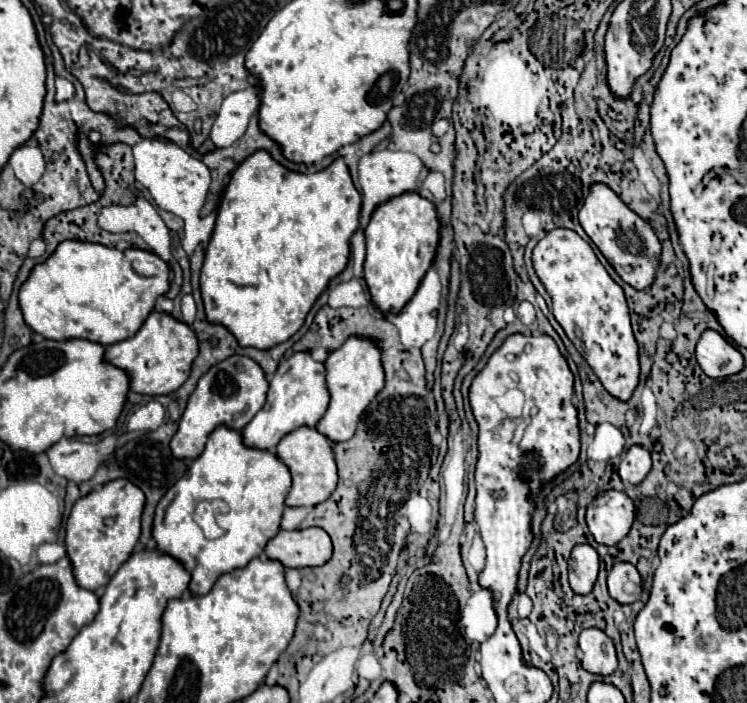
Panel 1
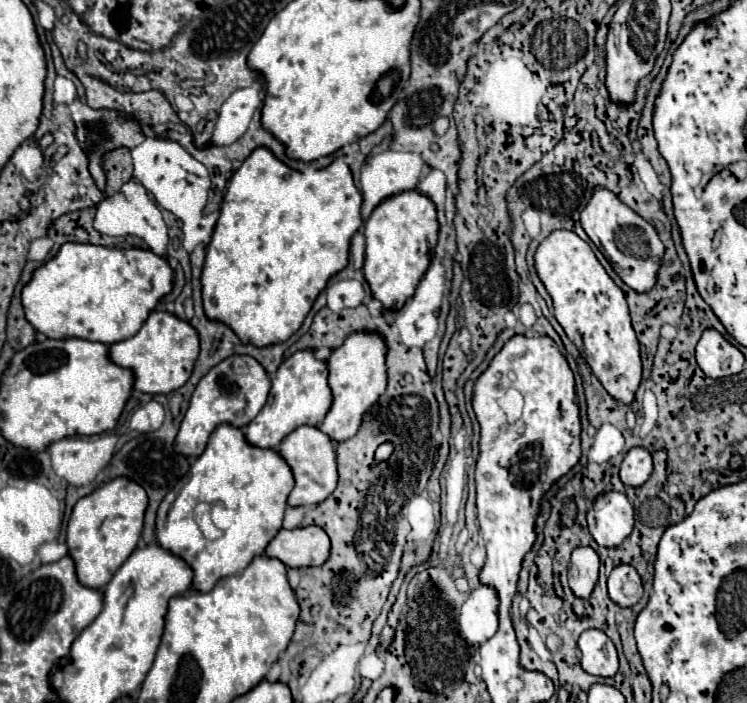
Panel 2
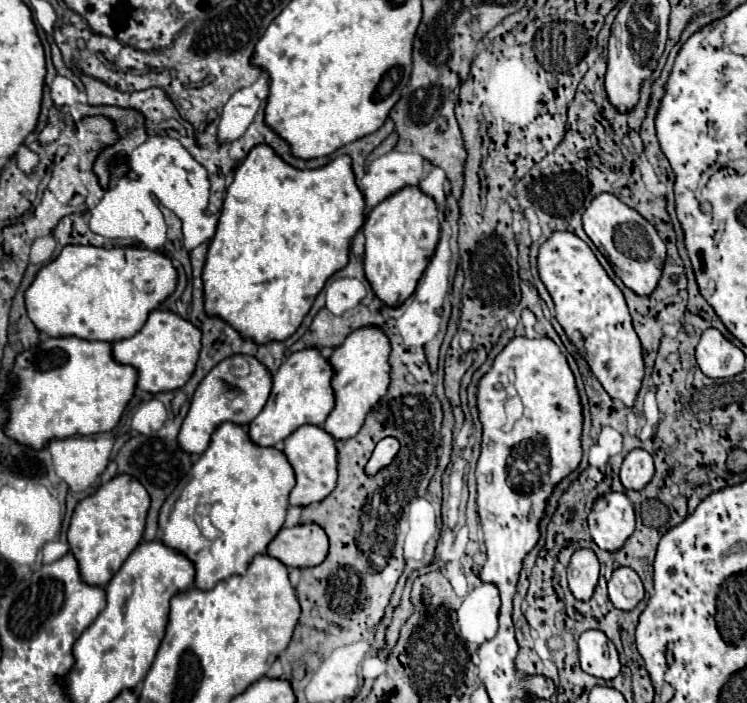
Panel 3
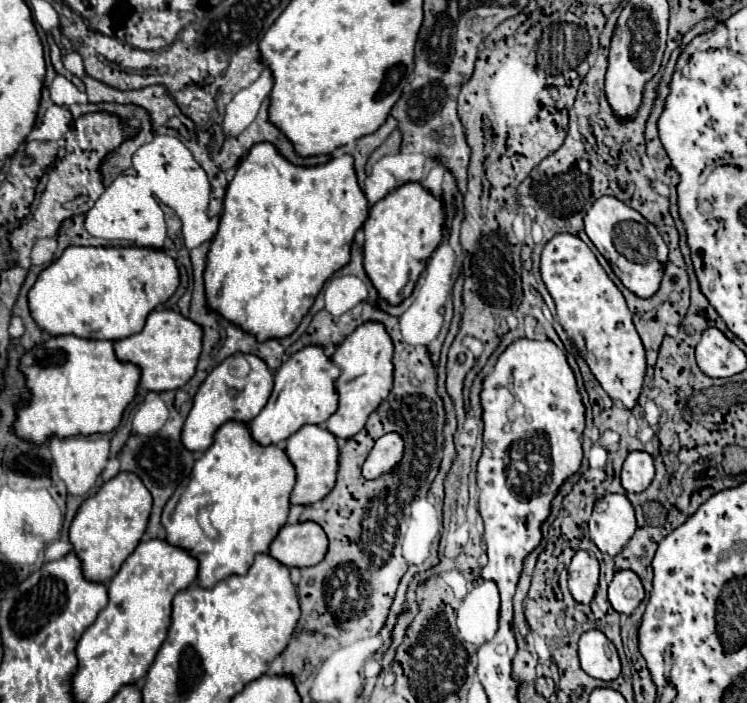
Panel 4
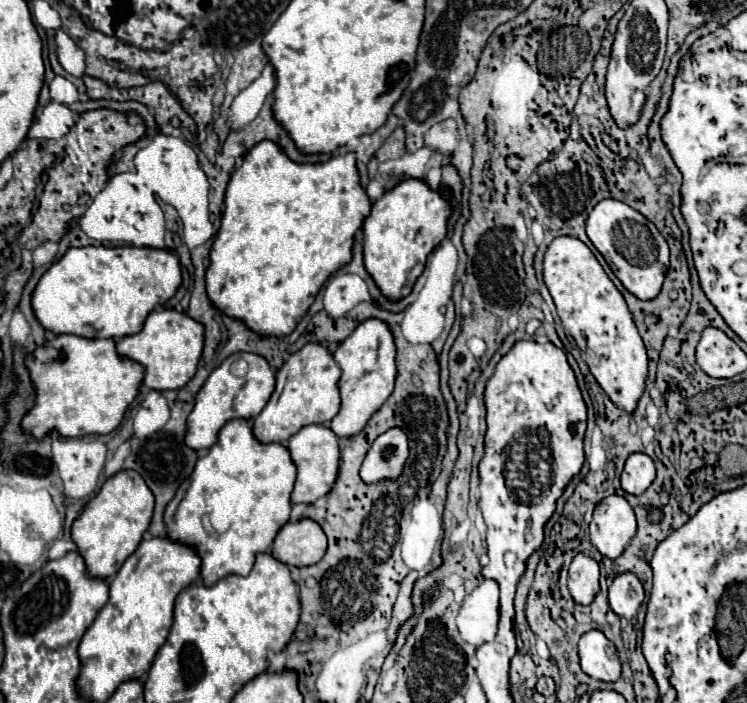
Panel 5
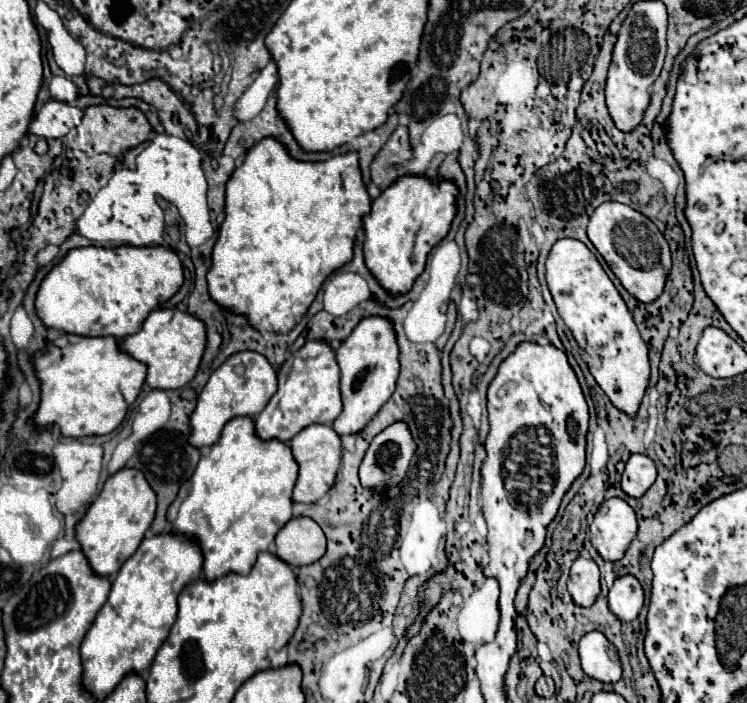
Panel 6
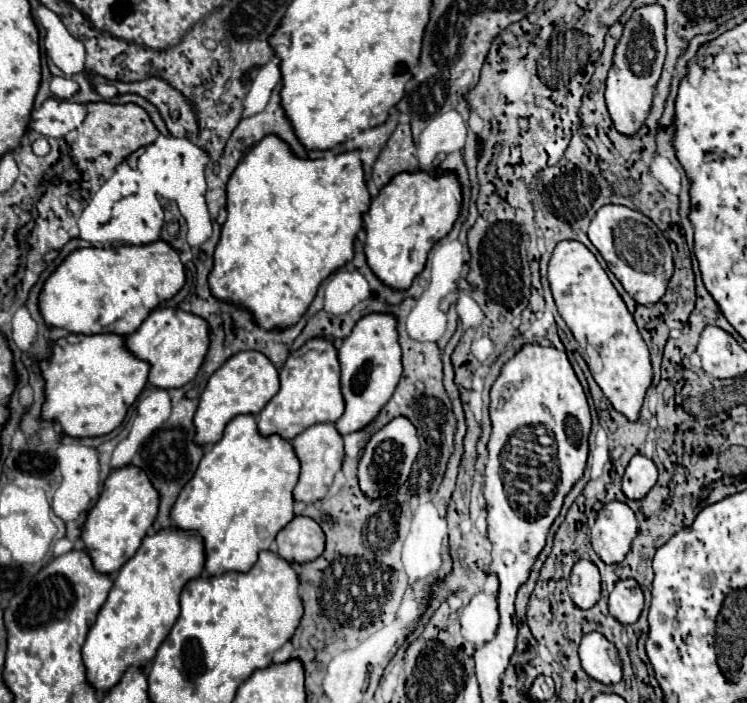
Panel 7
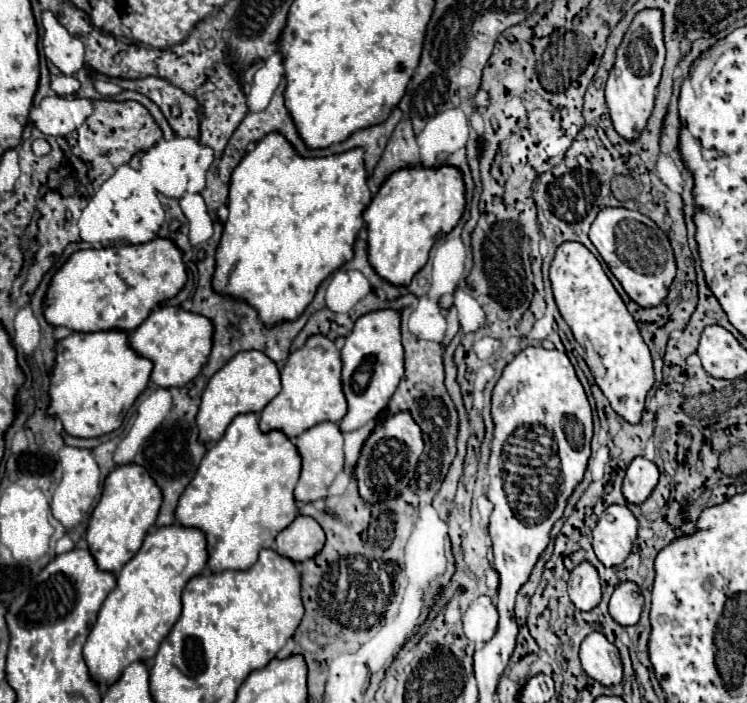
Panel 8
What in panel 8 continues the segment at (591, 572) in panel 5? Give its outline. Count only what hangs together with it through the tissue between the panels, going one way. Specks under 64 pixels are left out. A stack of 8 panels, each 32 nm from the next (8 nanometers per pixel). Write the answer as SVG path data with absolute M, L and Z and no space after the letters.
M582 562L572 570L568 580L568 594L572 604L582 612L590 612L600 604L600 578L592 564Z

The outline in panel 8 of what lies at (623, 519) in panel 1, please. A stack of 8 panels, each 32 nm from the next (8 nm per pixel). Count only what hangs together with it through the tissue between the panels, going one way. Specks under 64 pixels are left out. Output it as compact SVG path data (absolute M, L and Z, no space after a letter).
M610 506L604 510L602 518L594 528L594 552L598 560L606 566L620 566L636 540L638 522L626 506Z

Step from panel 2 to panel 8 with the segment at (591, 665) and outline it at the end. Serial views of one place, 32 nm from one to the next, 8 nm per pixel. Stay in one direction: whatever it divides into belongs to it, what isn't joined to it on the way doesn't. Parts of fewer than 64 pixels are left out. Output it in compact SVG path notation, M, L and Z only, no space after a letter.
M592 632L580 646L580 660L584 672L604 684L616 686L622 680L622 662L618 648L606 640L604 634Z

